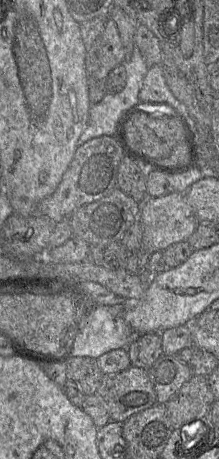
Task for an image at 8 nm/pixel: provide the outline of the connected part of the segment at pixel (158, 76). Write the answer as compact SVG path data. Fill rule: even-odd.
M161 65L150 66L143 80L139 93L140 101L169 102L182 114L186 115L186 107L170 90Z

